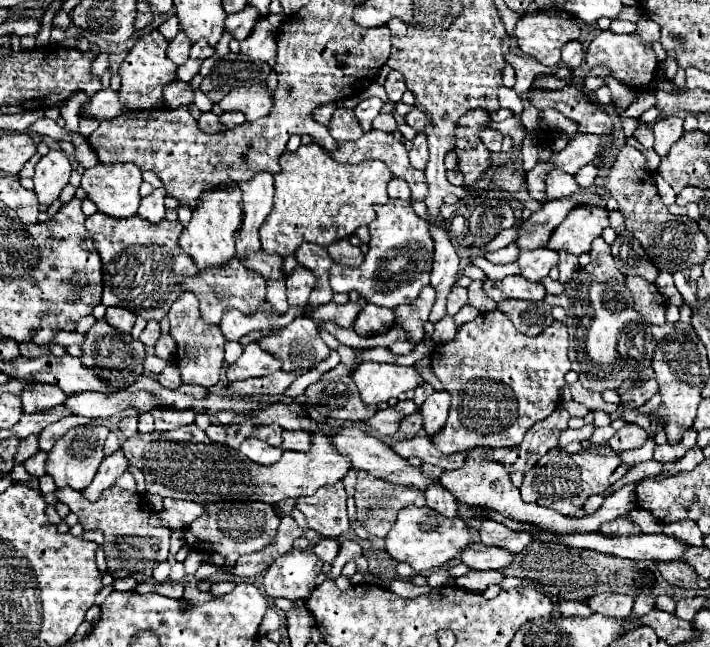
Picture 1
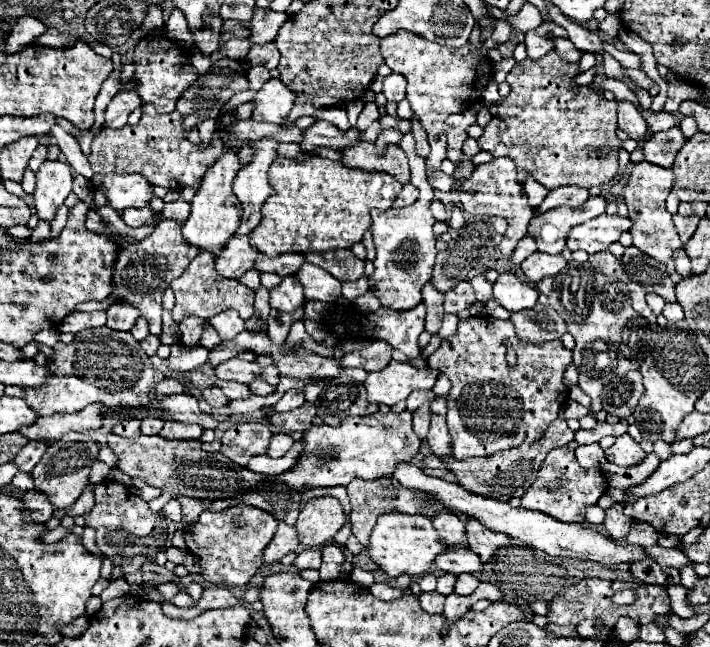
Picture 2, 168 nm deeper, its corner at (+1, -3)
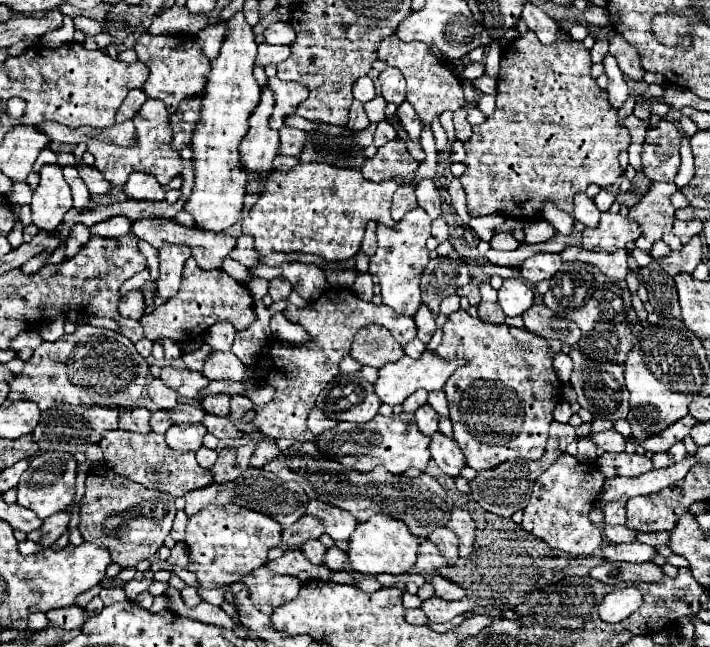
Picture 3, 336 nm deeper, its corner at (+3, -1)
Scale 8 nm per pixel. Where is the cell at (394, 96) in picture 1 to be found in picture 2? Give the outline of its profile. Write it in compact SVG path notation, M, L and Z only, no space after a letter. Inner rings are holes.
M389 74L383 80L383 94L389 102L401 102L405 98L405 80L399 74Z

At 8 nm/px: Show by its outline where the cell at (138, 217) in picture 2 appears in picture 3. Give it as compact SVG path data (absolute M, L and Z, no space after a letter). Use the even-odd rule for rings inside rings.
M115 216L115 218L109 218L105 222L99 222L99 224L91 226L89 232L91 232L91 236L119 238L119 236L129 234L129 226L131 226L131 220L127 220L125 216Z

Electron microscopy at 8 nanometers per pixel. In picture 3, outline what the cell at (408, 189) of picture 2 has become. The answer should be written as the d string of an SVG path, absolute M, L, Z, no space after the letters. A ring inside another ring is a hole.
M429 178L421 180L421 182L419 182L419 188L415 190L415 194L417 194L419 206L421 206L433 220L441 216L441 198L439 198L439 192L437 192L433 180L429 180Z

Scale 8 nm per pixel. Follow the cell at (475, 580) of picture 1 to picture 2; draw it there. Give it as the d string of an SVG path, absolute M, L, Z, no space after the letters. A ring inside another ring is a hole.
M459 574L455 582L455 594L461 594L461 596L473 594L477 586L479 586L479 580L473 574Z

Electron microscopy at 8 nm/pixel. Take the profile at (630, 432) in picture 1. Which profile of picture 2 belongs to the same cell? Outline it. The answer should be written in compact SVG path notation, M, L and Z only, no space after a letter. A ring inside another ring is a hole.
M623 434L623 436L617 438L617 442L611 448L605 450L605 456L613 464L633 466L633 464L639 464L647 454L643 452L643 448L629 434Z

